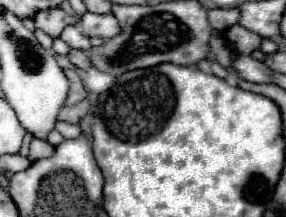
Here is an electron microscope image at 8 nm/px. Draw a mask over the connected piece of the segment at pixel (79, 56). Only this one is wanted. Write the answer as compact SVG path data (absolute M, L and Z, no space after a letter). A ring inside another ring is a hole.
M69 50L69 60L77 66L77 68L91 68L91 62L89 62L89 58L87 58L87 54L83 52L83 50Z

